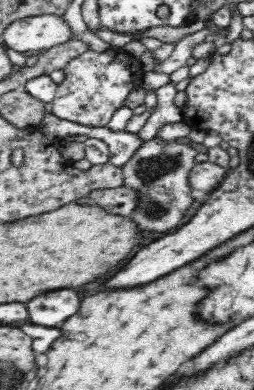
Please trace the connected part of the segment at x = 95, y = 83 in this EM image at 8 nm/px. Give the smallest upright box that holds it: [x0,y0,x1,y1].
[49,47,142,126]

